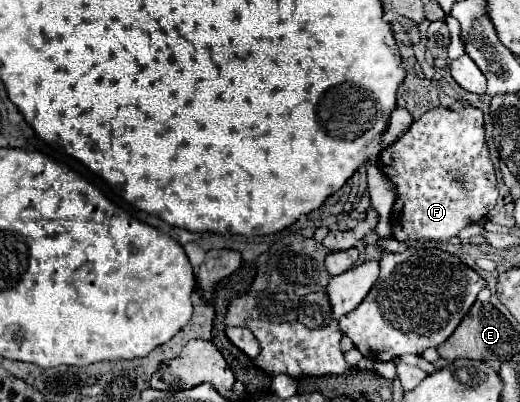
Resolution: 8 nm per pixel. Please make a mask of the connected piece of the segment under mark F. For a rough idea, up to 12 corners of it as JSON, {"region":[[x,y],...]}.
{"region":[[437,106],[379,156],[397,240],[449,240],[499,190],[483,112]]}

